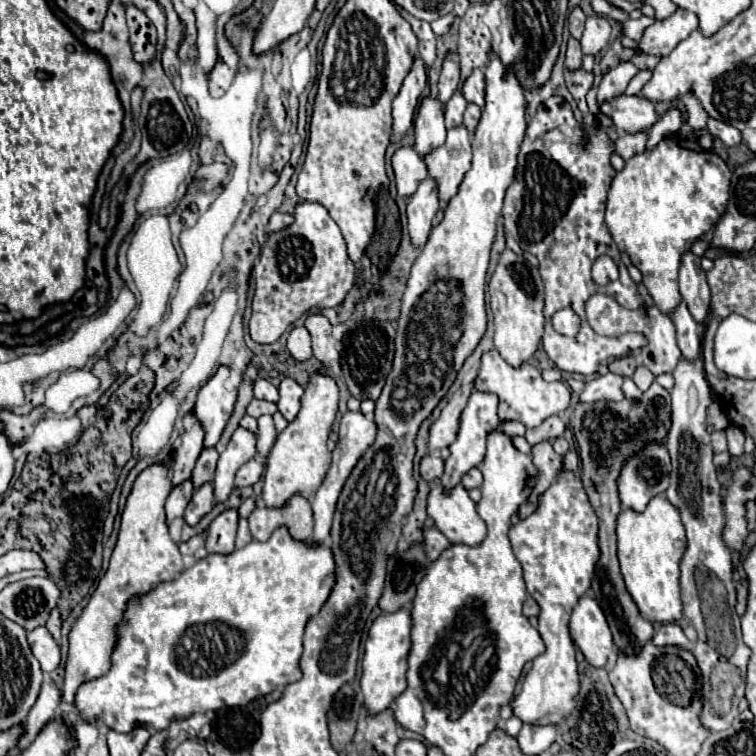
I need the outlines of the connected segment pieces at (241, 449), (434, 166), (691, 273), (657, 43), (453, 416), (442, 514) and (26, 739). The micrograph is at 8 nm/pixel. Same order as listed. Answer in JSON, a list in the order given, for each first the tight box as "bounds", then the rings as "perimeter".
[{"bounds":[213,428,257,502],"perimeter":[[[237,428],[227,444],[227,448],[219,454],[219,462],[217,462],[217,470],[215,470],[215,480],[213,480],[213,494],[215,494],[215,502],[227,502],[229,494],[233,492],[233,478],[237,474],[237,470],[249,462],[251,458],[255,458],[257,450],[255,450],[255,434],[251,434],[245,428]]]},{"bounds":[425,126,471,204],"perimeter":[[[465,126],[447,132],[447,142],[425,156],[429,176],[437,178],[439,198],[447,204],[459,190],[465,172],[471,166],[471,140]]]},{"bounds":[679,252,711,322],"perimeter":[[[691,252],[685,254],[685,258],[681,260],[681,270],[679,270],[679,290],[693,320],[705,322],[709,316],[711,294],[709,294],[705,272],[701,270],[699,260],[701,258]]]},{"bounds":[645,10,697,56],"perimeter":[[[677,10],[665,20],[655,20],[653,26],[645,30],[647,54],[667,56],[681,40],[685,40],[693,30],[697,30],[697,16],[689,10]]]},{"bounds":[429,384,473,450],"perimeter":[[[465,384],[449,398],[439,420],[431,426],[431,432],[429,432],[429,448],[431,450],[441,450],[455,442],[457,432],[459,432],[461,412],[463,412],[471,392],[473,392],[473,384]]]},{"bounds":[427,482,487,546],"perimeter":[[[435,482],[435,488],[431,488],[429,494],[427,514],[451,544],[477,546],[487,534],[485,522],[463,486],[455,486],[449,494],[441,494],[441,484]]]},{"bounds":[11,682,59,754],"perimeter":[[[51,682],[45,684],[41,688],[41,694],[35,702],[35,706],[31,708],[27,720],[25,720],[25,736],[21,738],[21,742],[17,744],[15,750],[11,750],[11,754],[19,754],[25,746],[29,746],[29,742],[39,734],[39,730],[55,718],[55,710],[59,706],[59,688]]]}]

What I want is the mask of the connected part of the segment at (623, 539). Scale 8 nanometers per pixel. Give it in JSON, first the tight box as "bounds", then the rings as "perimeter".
{"bounds":[617,496,687,624],"perimeter":[[[657,496],[645,508],[645,514],[623,510],[617,518],[617,554],[627,592],[639,608],[639,614],[651,624],[677,622],[683,616],[679,594],[679,562],[685,552],[687,538],[677,508],[663,496]]]}

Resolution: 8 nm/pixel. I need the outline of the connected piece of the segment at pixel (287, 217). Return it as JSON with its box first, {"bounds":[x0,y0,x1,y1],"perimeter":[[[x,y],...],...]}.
{"bounds":[269,212,293,232],"perimeter":[[[275,212],[275,214],[271,216],[271,220],[269,220],[269,230],[273,230],[273,232],[283,230],[283,228],[287,228],[291,222],[293,222],[293,216],[291,216],[291,214]]]}

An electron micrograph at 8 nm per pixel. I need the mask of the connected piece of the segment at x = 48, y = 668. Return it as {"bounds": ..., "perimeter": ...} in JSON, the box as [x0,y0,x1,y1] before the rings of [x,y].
{"bounds":[27,626,59,672],"perimeter":[[[39,626],[37,630],[29,632],[27,642],[29,642],[35,658],[39,660],[43,672],[53,672],[59,666],[59,646],[53,640],[53,636],[49,634],[49,630],[45,630],[45,626]]]}

